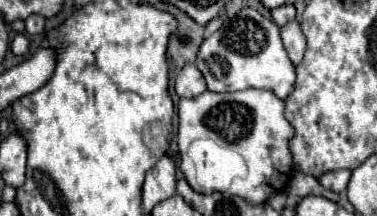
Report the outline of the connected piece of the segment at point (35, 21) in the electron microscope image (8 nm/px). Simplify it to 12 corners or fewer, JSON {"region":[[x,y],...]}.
{"region":[[29,16],[25,30],[33,36],[43,34],[45,18]]}

